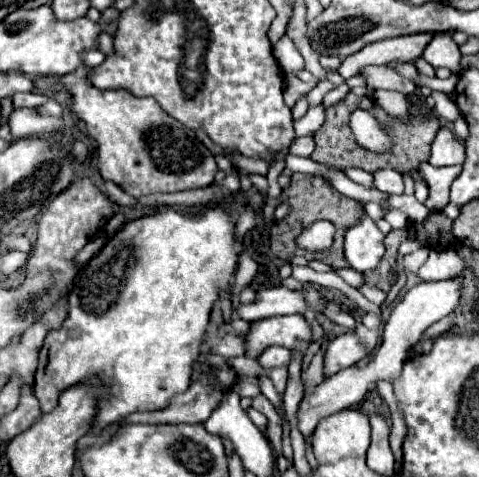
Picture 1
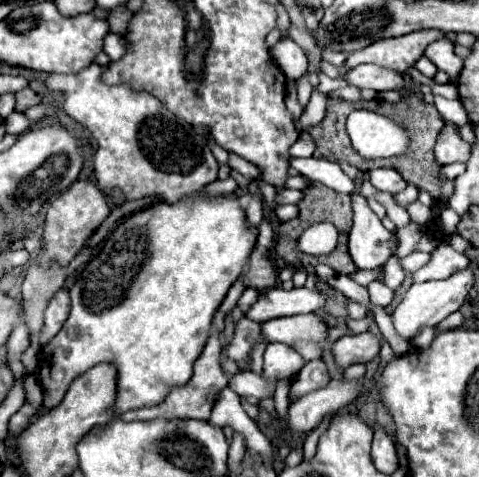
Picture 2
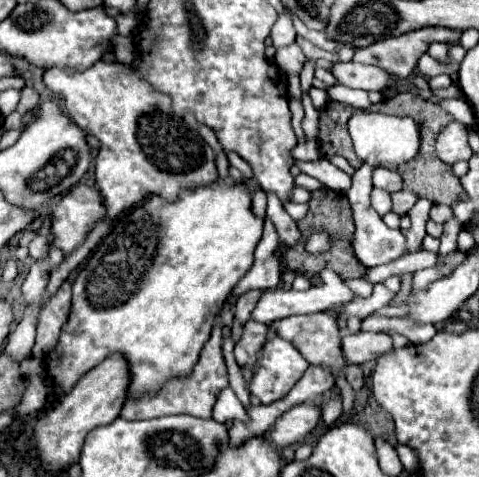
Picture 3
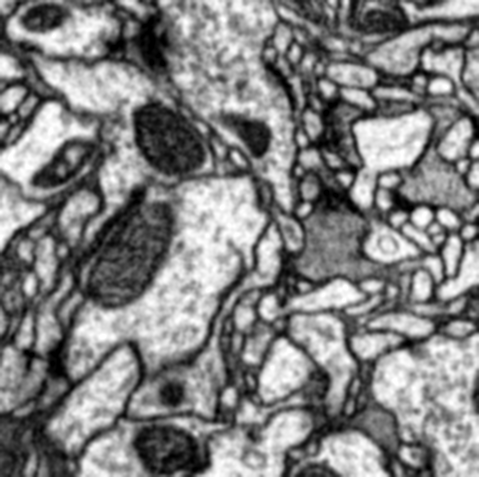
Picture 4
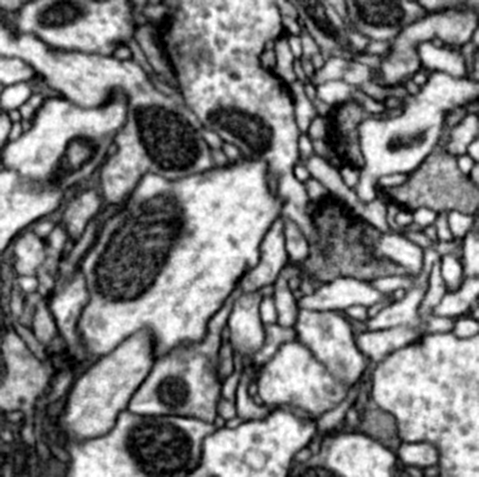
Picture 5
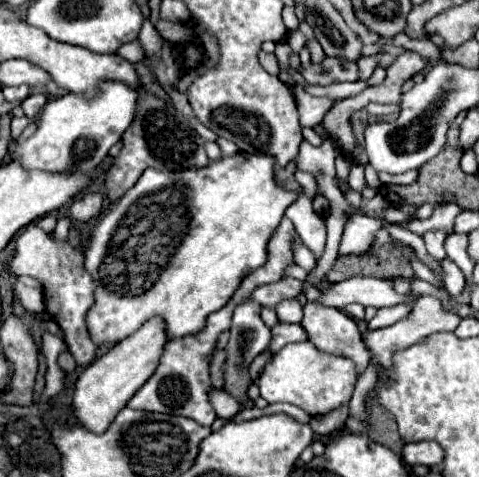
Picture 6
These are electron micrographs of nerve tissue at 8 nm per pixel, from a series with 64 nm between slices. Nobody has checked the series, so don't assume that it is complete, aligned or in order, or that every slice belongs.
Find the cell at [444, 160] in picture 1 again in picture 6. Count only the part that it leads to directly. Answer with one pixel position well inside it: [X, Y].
[475, 126]

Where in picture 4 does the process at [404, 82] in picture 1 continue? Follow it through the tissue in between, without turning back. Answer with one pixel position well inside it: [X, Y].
[348, 74]

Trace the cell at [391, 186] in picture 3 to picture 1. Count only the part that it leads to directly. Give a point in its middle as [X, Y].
[390, 181]

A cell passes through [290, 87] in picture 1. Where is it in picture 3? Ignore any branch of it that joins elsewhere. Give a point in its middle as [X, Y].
[296, 106]

